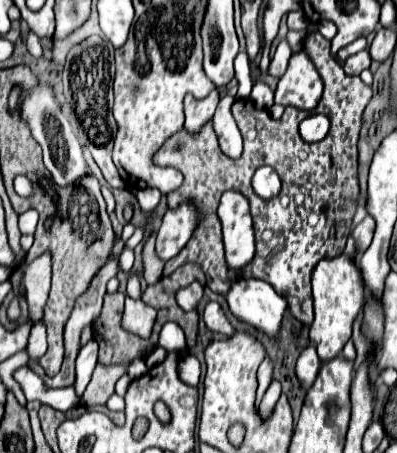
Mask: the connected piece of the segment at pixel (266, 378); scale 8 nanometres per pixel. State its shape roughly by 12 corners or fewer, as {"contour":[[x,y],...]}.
{"contour":[[261,362],[257,380],[257,406],[271,384],[271,362]]}

